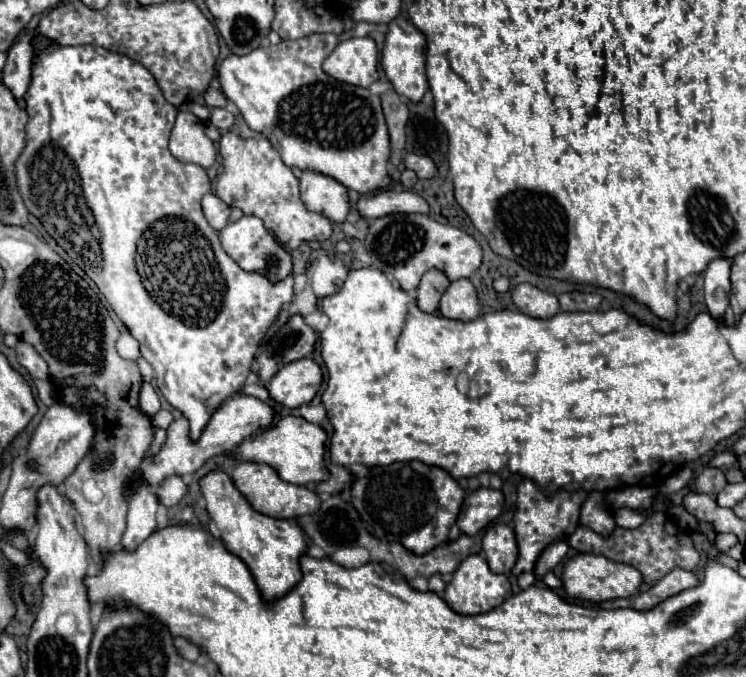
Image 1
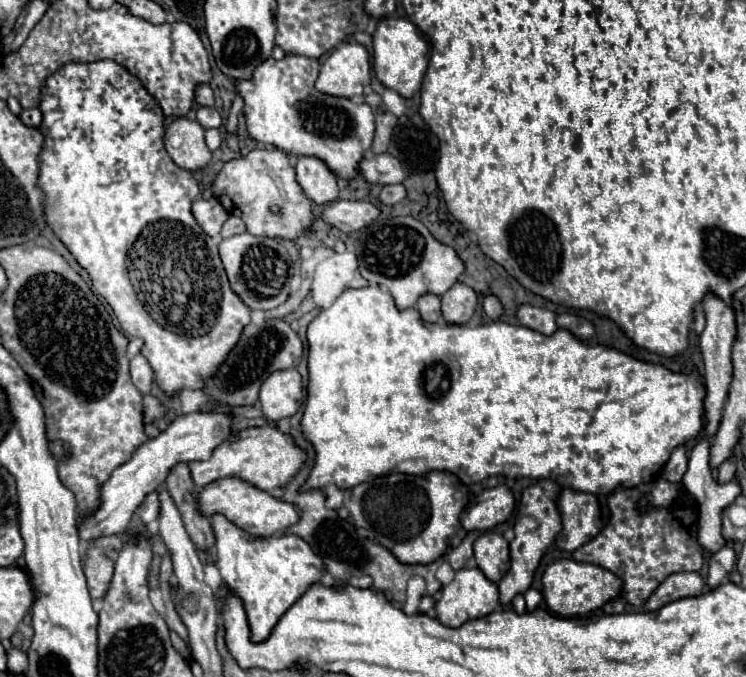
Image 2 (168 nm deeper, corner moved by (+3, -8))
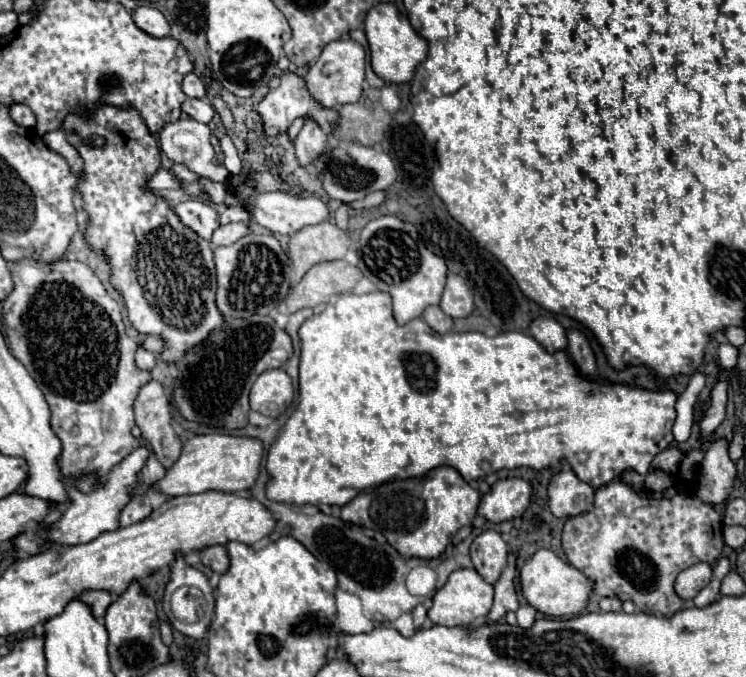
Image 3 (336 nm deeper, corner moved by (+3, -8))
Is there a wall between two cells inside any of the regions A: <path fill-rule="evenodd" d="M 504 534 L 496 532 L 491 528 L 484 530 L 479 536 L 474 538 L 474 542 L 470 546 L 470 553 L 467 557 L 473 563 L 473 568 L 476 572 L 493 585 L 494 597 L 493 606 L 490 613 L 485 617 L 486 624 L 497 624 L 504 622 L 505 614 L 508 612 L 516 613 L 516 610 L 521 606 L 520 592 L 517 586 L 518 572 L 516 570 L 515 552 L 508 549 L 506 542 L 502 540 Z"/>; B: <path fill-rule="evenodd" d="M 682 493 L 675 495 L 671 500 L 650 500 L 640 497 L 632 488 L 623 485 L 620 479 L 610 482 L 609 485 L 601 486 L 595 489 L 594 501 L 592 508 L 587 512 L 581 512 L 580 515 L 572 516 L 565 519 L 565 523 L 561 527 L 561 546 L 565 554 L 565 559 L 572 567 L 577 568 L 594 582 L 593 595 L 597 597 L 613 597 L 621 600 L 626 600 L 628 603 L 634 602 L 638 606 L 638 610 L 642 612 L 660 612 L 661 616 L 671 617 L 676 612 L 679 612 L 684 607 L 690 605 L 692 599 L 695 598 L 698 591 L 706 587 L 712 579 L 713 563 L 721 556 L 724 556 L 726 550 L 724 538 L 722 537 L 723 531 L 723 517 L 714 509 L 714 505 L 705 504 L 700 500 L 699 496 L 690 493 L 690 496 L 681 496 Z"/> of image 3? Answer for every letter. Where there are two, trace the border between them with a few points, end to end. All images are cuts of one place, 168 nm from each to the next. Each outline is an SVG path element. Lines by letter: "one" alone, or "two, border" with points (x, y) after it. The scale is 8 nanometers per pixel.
A: two, border (511, 551), (506, 558), (506, 567), (494, 585)
B: two, border (711, 564), (706, 561), (700, 561), (689, 565), (674, 580), (675, 591), (689, 604)

